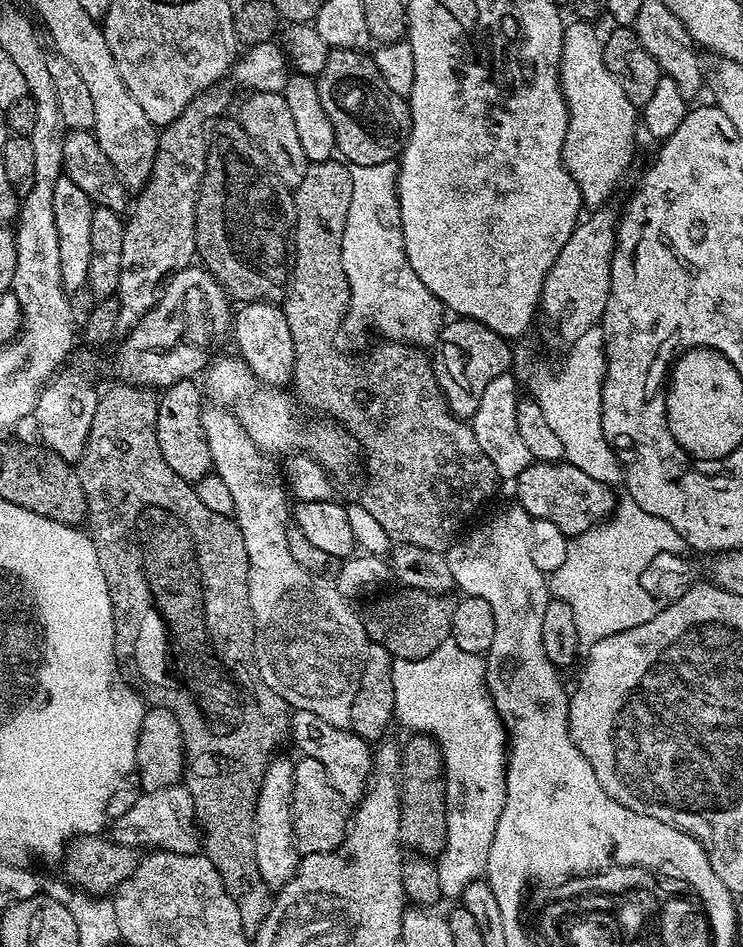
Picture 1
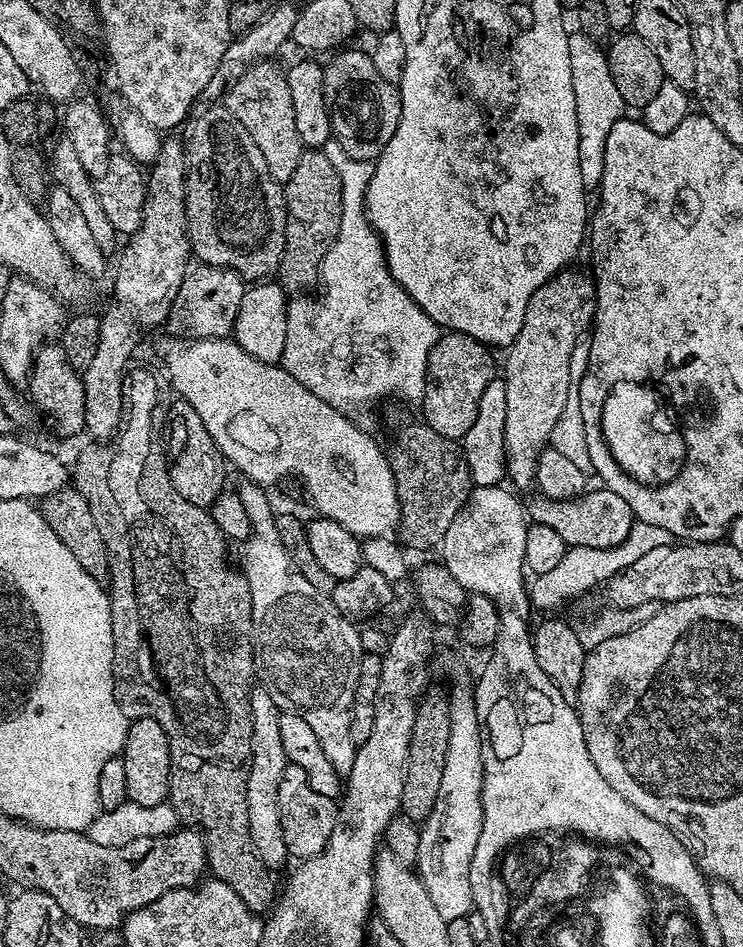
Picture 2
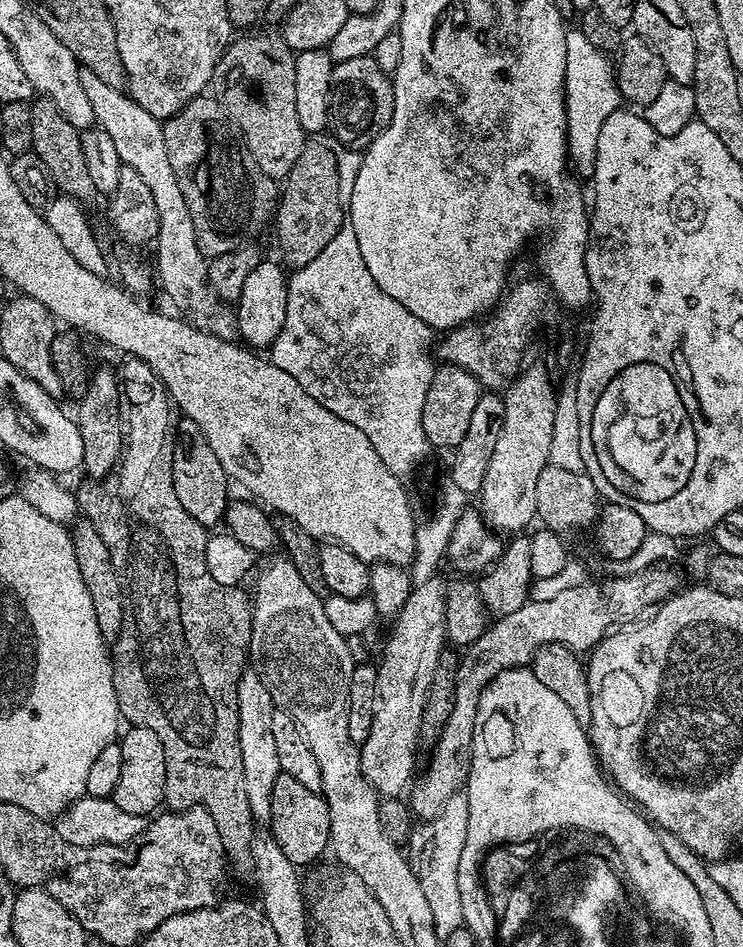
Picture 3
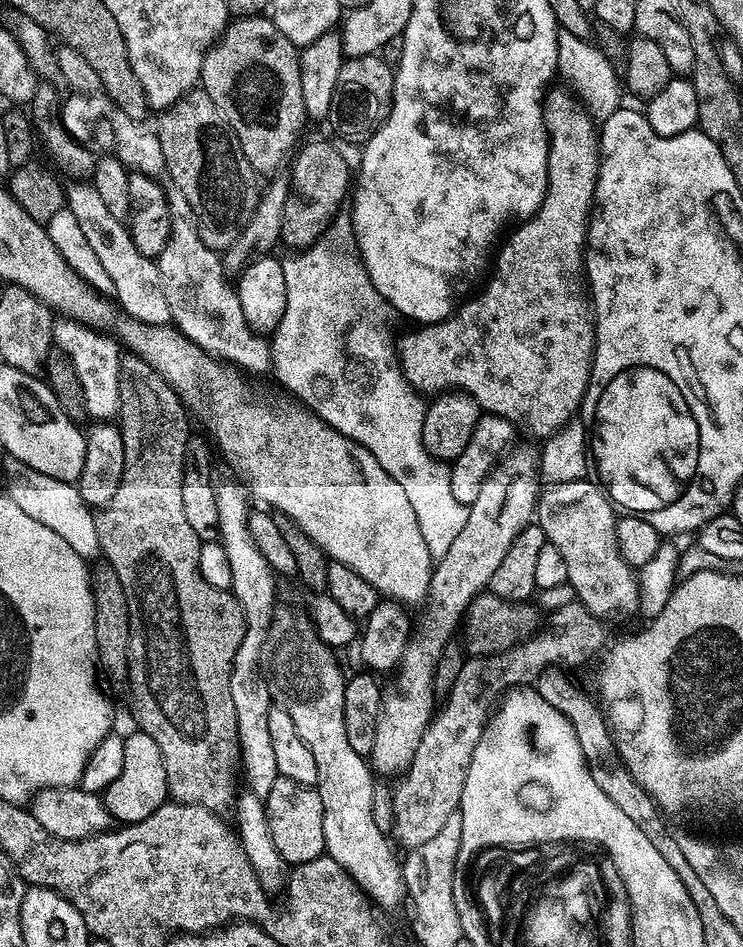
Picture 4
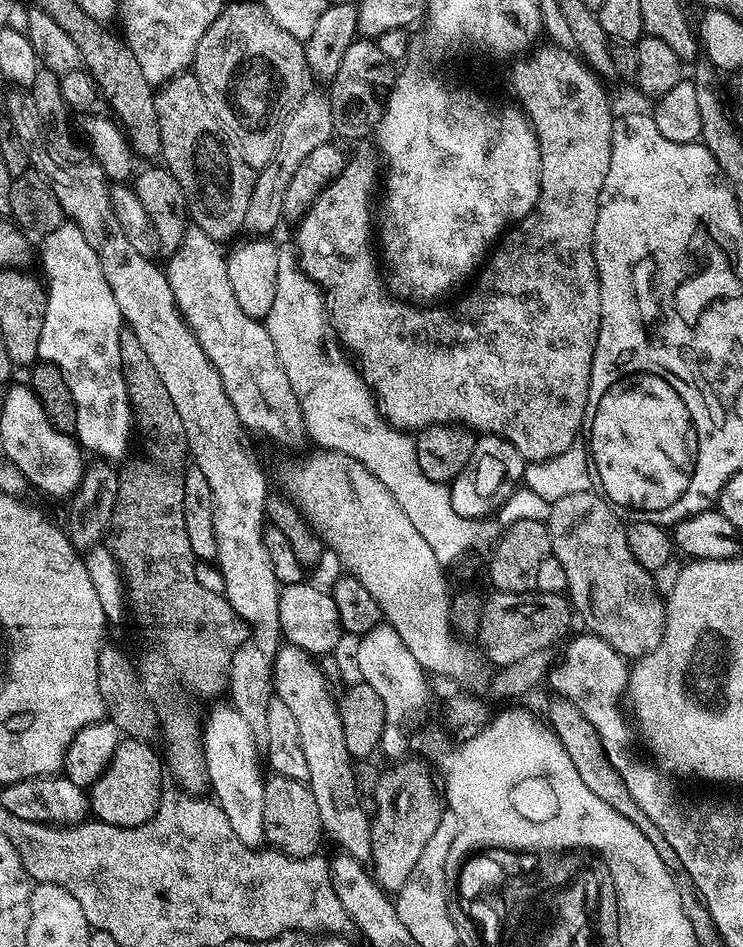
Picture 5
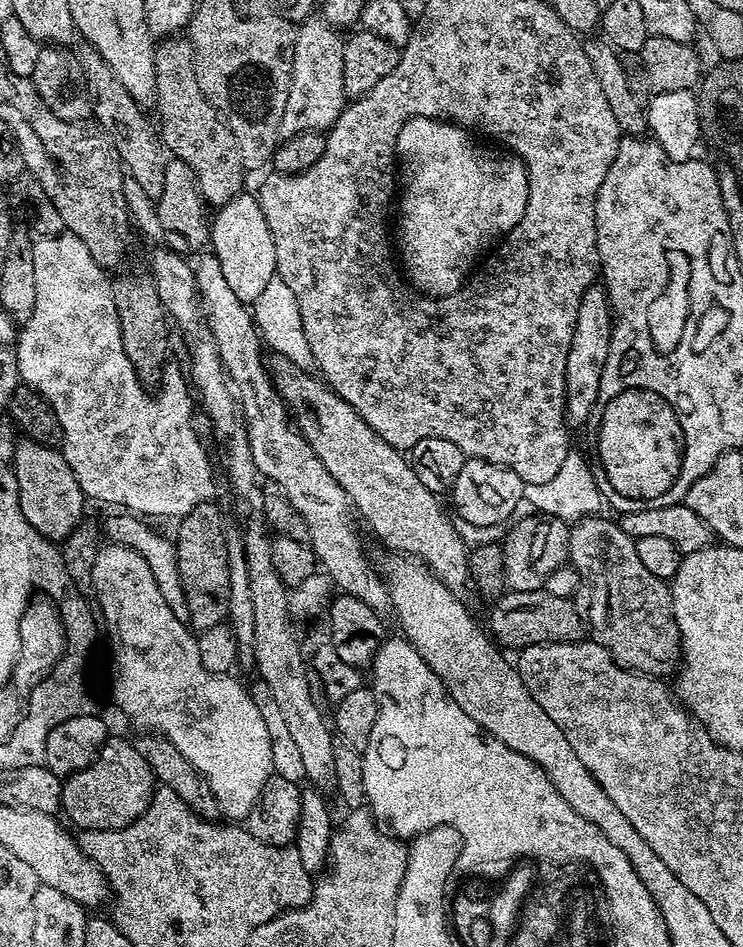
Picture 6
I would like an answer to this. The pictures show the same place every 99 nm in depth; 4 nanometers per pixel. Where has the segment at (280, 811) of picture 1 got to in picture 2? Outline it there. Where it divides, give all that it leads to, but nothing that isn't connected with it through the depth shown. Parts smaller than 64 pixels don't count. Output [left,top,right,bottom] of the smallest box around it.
[246,687,290,870]

